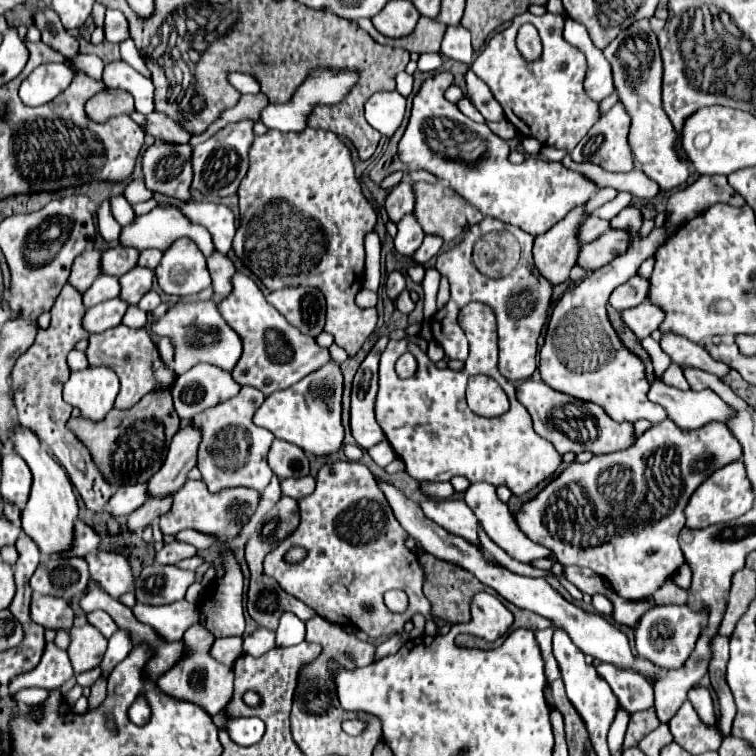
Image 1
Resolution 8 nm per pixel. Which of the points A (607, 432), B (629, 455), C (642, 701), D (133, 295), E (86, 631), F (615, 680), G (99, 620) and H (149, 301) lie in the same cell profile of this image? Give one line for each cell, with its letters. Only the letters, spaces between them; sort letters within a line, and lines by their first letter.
A
B
C F
D
E
G
H

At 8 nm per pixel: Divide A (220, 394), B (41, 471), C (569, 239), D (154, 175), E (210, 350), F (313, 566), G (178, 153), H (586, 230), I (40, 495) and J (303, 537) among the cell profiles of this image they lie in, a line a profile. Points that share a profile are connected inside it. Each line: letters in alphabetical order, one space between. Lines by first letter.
A
B I
C
D G
E
F J
H

